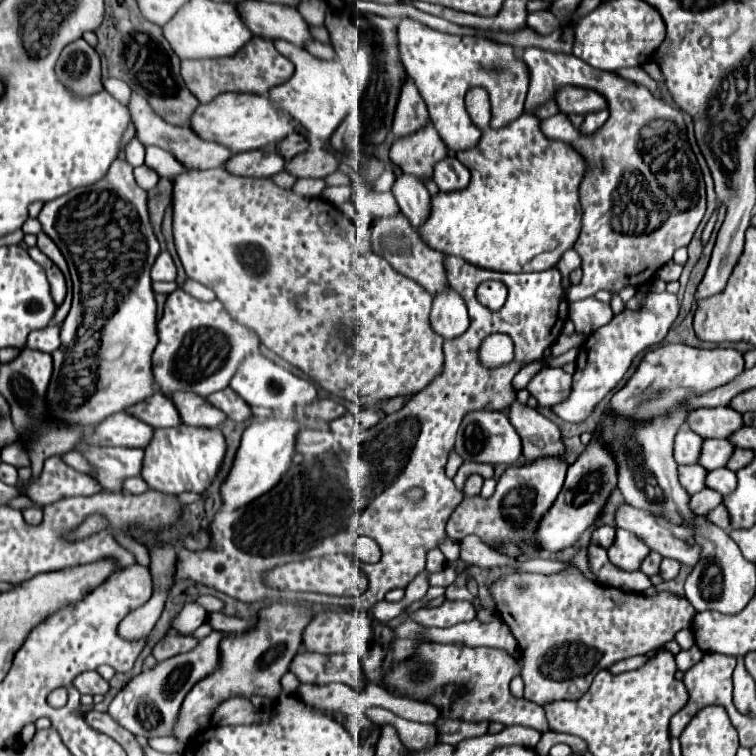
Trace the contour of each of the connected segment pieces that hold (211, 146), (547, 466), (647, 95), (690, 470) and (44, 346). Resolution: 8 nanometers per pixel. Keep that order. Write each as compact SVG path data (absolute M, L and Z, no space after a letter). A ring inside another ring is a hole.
M133 92L129 110L131 110L131 118L133 118L135 128L137 128L137 140L139 140L145 148L147 148L147 146L159 146L159 148L171 152L179 162L183 162L185 168L195 168L195 170L219 168L221 164L225 164L225 162L231 158L231 152L229 152L225 146L215 144L215 142L205 142L205 140L201 140L189 126L179 128L179 126L167 124L161 116L155 116L155 112L151 112L151 106L147 104L147 100L143 100L143 96L139 96L137 92Z
M557 456L539 458L535 462L529 462L527 466L509 466L499 478L493 498L489 500L483 500L481 496L465 498L451 512L445 526L447 536L453 540L463 540L469 534L477 534L489 546L495 544L497 540L515 540L523 544L523 548L527 550L525 554L533 554L535 552L533 532L543 512L551 508L551 504L555 502L555 496L561 492L567 468L569 464L565 462L565 458L557 458Z
M527 48L527 50L523 52L523 62L527 64L527 68L529 68L530 72L530 84L524 104L525 112L531 113L536 108L535 106L540 106L544 104L544 102L552 100L555 91L567 85L589 88L599 92L599 94L607 98L609 112L611 112L611 116L609 116L609 120L605 122L605 126L603 126L601 130L597 130L597 134L593 134L593 136L581 136L581 134L575 130L575 126L569 122L568 115L562 112L539 122L539 128L541 128L541 132L543 132L547 138L555 138L555 140L569 142L569 144L573 144L585 158L591 158L589 170L587 170L587 174L585 174L583 182L581 182L581 188L579 188L579 190L581 190L581 206L583 206L583 228L581 228L579 240L575 242L575 250L579 252L579 256L581 256L582 260L581 270L583 271L583 276L581 282L579 282L577 286L569 286L569 290L567 290L569 302L583 300L583 298L587 298L587 296L593 296L593 294L599 292L599 290L609 290L609 292L615 290L615 292L619 292L619 290L625 288L625 286L639 286L639 284L645 284L647 280L651 280L651 276L653 276L665 262L669 262L669 260L673 258L673 252L675 252L677 248L687 246L687 244L691 242L693 232L695 232L695 228L699 226L699 222L701 222L701 218L703 218L703 214L705 214L705 182L703 182L703 172L701 172L701 168L699 168L699 164L697 164L697 160L695 160L695 154L693 154L693 150L691 150L691 146L689 146L687 128L685 128L685 120L683 120L683 112L681 112L679 108L669 106L669 104L663 102L661 98L655 98L645 86L637 86L635 82L625 80L625 78L619 78L617 74L611 74L611 72L603 72L603 70L591 68L589 64L585 64L583 60L579 60L579 58L571 56L571 54L553 54L553 52L539 50L539 48ZM683 178L687 178L687 188L683 186ZM633 274L641 274L641 278L627 278L627 276L633 276Z
M691 464L691 466L679 466L677 468L679 474L679 482L683 488L687 488L689 494L695 494L699 490L703 490L703 476L707 474L707 470L699 464Z
M53 324L53 326L47 326L43 330L31 332L29 338L27 338L27 348L41 350L41 352L53 352L53 350L57 350L61 346L59 330L61 330L61 326Z

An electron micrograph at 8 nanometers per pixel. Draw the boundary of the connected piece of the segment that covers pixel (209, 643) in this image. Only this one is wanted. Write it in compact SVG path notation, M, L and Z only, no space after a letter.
M211 632L207 638L199 640L199 644L191 652L183 652L179 656L173 656L169 660L157 662L155 668L145 670L137 674L109 704L109 714L113 720L117 720L123 728L127 728L131 734L139 734L145 738L153 736L169 736L173 730L173 724L177 720L179 708L187 692L203 680L203 676L213 674L221 664L219 658L219 632Z

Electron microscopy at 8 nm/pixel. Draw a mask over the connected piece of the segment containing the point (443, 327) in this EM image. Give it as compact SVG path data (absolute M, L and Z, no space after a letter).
M447 286L443 292L433 296L431 306L431 328L443 336L443 338L455 338L461 336L469 328L469 316L467 306L461 294L457 294L451 286Z

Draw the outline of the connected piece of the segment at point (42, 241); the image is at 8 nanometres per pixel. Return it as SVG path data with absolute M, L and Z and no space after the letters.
M43 232L37 234L37 248L39 248L45 256L49 256L49 258L61 268L61 272L65 272L65 276L69 274L69 270L67 270L67 262L65 262L65 258L63 258L63 254L61 254L59 248L55 246L55 242L51 242Z

